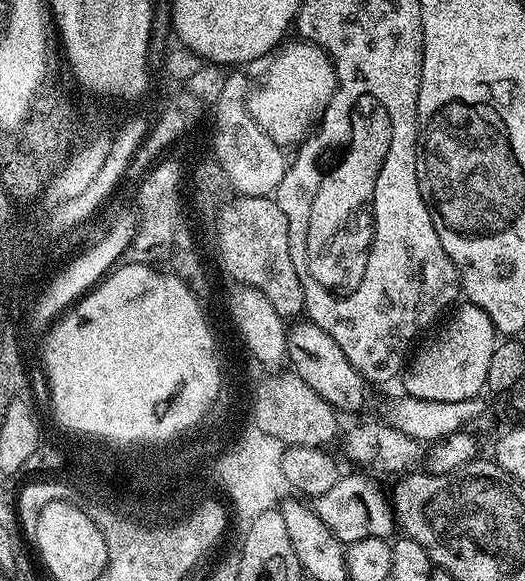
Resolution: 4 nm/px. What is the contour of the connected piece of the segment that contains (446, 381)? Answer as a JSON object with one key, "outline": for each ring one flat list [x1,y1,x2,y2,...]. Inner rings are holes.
{"outline":[[461,301,433,333,421,348,416,348,417,356,415,351,411,362,404,368,404,394,423,401,467,401,478,398,486,390,491,353,495,353,499,342,499,332,493,326,491,317,487,317,487,313,483,313,483,309,475,304]]}

